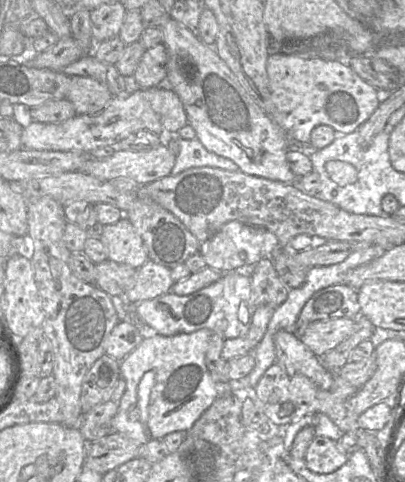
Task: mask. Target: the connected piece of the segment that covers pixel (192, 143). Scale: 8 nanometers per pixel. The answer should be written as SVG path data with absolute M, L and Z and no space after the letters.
M177 138L179 153L170 175L177 175L193 167L214 167L232 172L240 170L232 160L207 151L197 138Z

